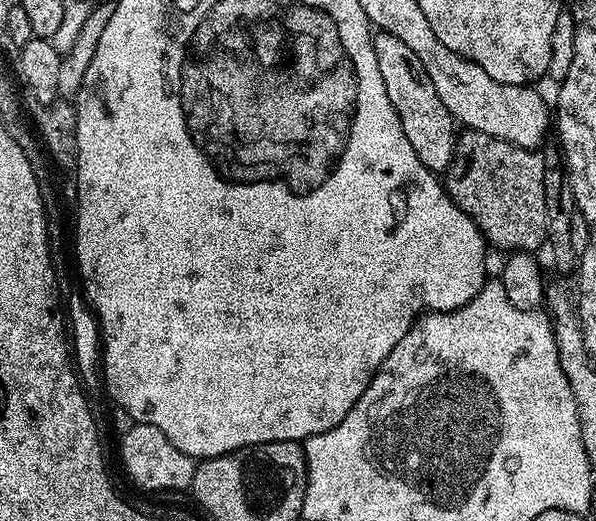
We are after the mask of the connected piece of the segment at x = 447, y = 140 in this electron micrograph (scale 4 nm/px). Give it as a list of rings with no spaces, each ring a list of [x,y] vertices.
[[[382,31],[373,37],[377,67],[381,71],[381,79],[385,79],[385,91],[389,91],[389,103],[393,103],[393,111],[401,119],[401,127],[405,131],[405,139],[417,151],[417,159],[430,173],[446,174],[455,154],[457,140],[457,122],[451,116],[449,107],[441,103],[437,91],[433,91],[433,79],[425,71],[421,59],[413,55],[410,47],[405,47],[401,39]]]

